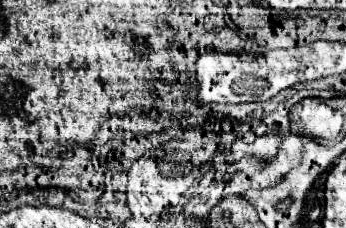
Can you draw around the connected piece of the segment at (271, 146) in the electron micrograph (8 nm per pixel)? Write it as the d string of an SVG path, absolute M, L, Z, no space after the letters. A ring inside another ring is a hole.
M269 133L269 135L257 137L251 145L247 145L245 153L247 155L257 155L257 157L263 157L263 159L269 159L269 157L277 155L277 147L279 147L279 139Z

